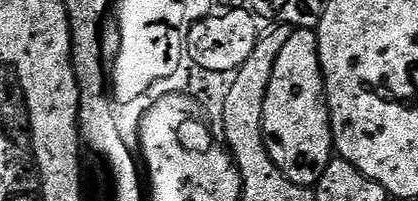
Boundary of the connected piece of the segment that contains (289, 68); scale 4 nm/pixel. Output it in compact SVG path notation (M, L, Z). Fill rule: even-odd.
M313 27L295 28L292 38L284 42L280 58L272 70L272 82L268 84L262 129L266 149L274 165L292 182L317 185L324 170L328 170L335 151L334 135L330 129L330 109L326 102L326 82L322 79L322 63L318 57L318 33Z

